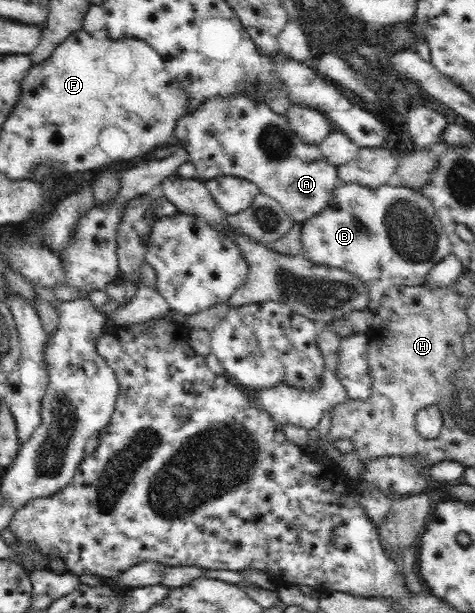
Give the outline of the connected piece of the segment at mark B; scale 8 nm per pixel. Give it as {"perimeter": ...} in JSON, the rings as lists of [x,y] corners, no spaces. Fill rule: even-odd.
{"perimeter":[[[339,183],[333,191],[327,209],[318,216],[303,221],[301,241],[308,260],[327,267],[348,271],[368,287],[370,303],[367,309],[375,311],[382,296],[394,286],[423,286],[431,270],[452,250],[451,240],[444,232],[438,214],[420,190],[403,185],[380,185],[374,189],[360,183]]]}

